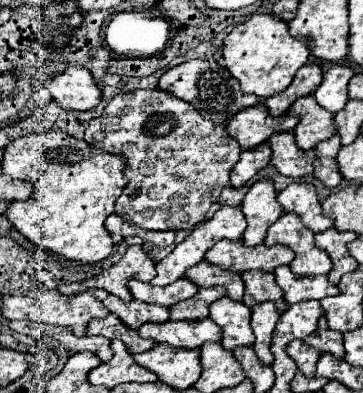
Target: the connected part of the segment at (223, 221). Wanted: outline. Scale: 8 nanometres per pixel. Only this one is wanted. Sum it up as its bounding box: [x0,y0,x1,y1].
[150,205,246,287]

